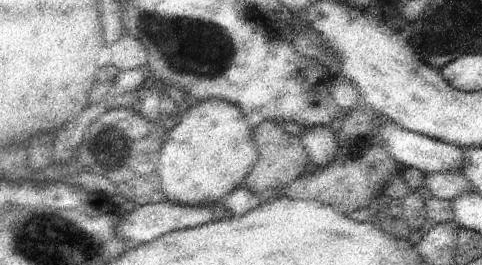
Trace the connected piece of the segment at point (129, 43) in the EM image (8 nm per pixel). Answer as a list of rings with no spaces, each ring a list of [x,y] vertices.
[[[124,34],[112,47],[112,65],[119,70],[130,71],[148,66],[146,47],[131,35]]]

